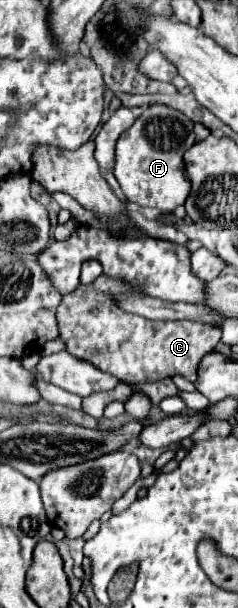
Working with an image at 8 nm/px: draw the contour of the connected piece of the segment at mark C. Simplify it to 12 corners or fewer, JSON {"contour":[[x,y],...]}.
{"contour":[[102,274],[58,306],[66,350],[126,384],[194,382],[220,332],[120,312]]}

